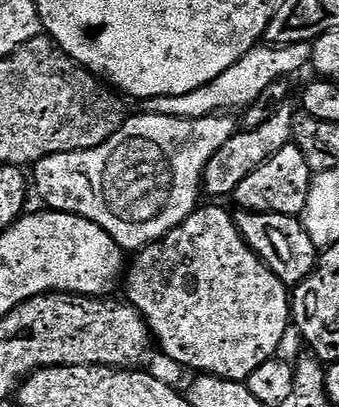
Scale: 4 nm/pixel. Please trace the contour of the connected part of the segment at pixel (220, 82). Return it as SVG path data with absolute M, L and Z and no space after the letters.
M296 42L292 46L275 47L270 44L255 46L230 68L226 69L217 80L209 80L201 88L193 92L185 92L181 96L168 98L144 98L141 106L148 114L161 116L177 116L178 118L204 118L210 114L231 112L233 108L244 109L255 102L257 96L269 86L281 79L290 77L301 69L304 70L312 60L312 46L310 42Z

